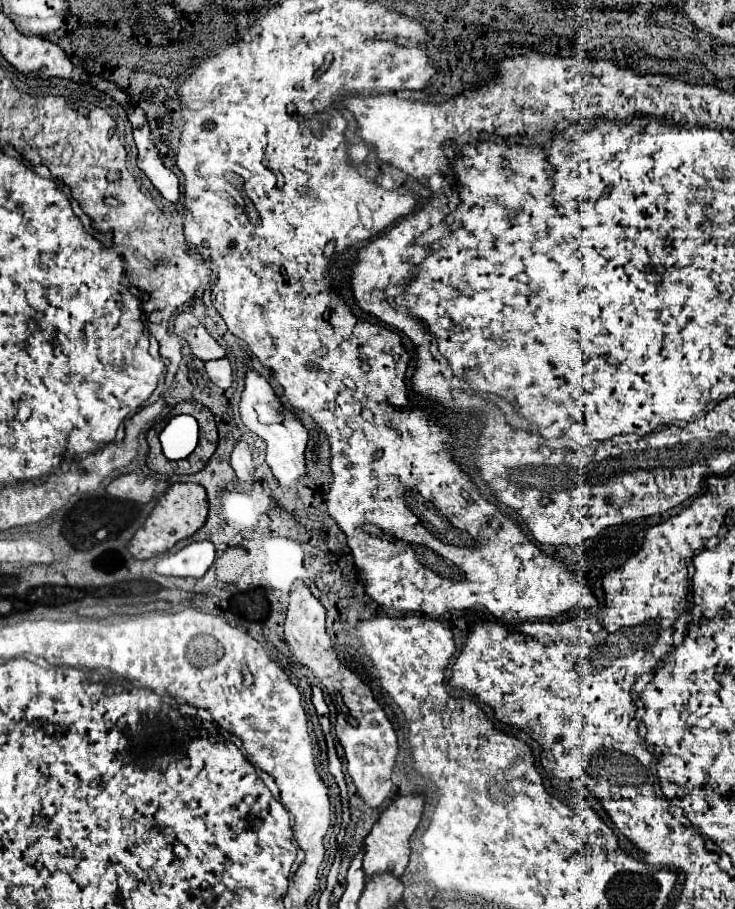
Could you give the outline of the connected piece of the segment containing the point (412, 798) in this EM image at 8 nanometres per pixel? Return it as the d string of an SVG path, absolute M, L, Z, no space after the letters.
M406 794L398 796L378 818L372 832L366 838L366 854L364 854L364 872L366 876L378 874L378 872L390 872L396 878L402 876L402 872L408 866L410 858L410 836L416 830L420 816L424 810L424 794Z

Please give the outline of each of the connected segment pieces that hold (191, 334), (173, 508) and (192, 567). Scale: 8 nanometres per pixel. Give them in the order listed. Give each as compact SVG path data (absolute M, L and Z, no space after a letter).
M182 312L176 316L174 332L184 338L190 344L192 354L204 362L226 356L224 348L206 332L206 328L190 312Z
M170 484L166 492L158 498L150 516L142 524L142 528L128 542L128 550L136 560L148 560L156 554L168 552L176 542L192 536L198 528L204 526L208 516L208 500L206 492L198 484Z
M192 542L176 552L162 556L156 562L156 572L162 576L192 576L200 578L214 562L212 542Z

